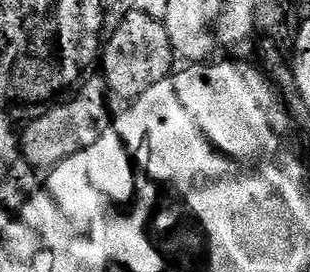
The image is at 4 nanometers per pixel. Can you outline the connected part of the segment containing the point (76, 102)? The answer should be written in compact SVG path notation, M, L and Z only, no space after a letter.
M88 76L78 86L75 95L76 97L72 101L64 100L62 103L52 104L46 111L40 112L26 122L21 133L21 157L35 170L51 171L55 169L63 161L85 151L85 147L93 147L93 143L97 143L97 139L101 139L101 135L107 129L109 90L107 82L103 80L102 76Z

